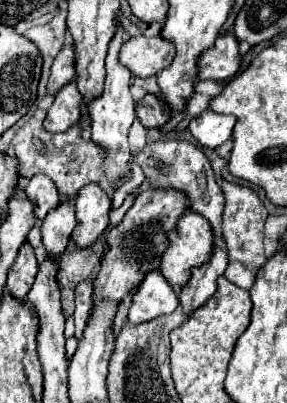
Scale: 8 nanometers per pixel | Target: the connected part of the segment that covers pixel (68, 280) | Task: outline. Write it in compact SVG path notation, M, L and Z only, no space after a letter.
M95 241L91 247L77 249L67 247L67 251L61 255L59 271L57 271L57 285L61 285L61 305L65 315L73 315L75 311L75 287L79 281L89 277L97 263L101 261L101 255L105 251L103 241Z

